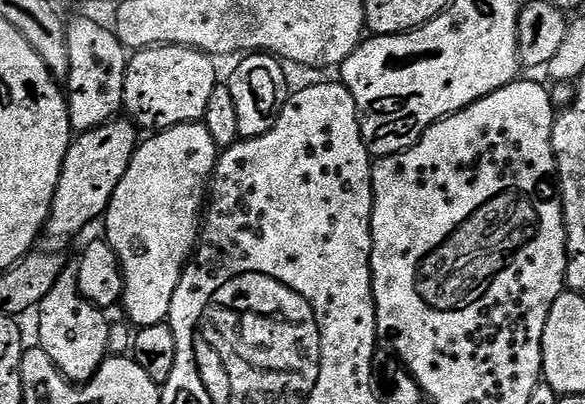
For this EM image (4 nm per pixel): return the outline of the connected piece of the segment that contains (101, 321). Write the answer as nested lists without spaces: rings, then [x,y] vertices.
[[[78,262],[66,264],[57,277],[57,285],[45,293],[39,302],[39,339],[37,345],[49,353],[49,361],[71,383],[82,385],[91,382],[91,379],[101,369],[103,362],[109,358],[109,333],[112,324],[107,323],[104,308],[94,307],[88,299],[84,299],[77,285]]]

